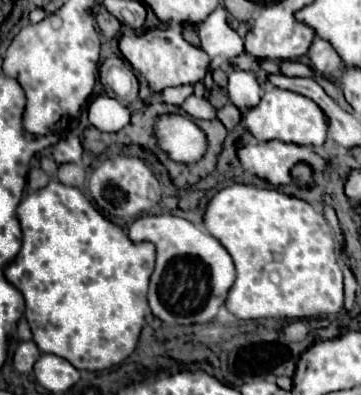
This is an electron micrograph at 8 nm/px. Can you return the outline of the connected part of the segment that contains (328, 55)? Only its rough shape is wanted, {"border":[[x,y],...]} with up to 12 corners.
{"border":[[315,38],[309,58],[329,80],[341,68],[341,56],[327,40]]}

